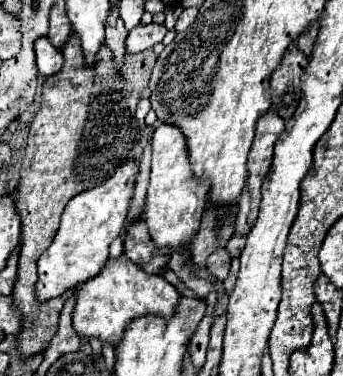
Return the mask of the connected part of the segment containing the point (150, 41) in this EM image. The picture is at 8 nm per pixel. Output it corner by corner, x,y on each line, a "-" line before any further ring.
156,22
138,24
138,26
134,26
134,28
128,32
126,50
128,50
130,54
144,52
144,50
152,48
156,42
162,42
164,34
166,34
166,26
164,26
164,24
156,24

